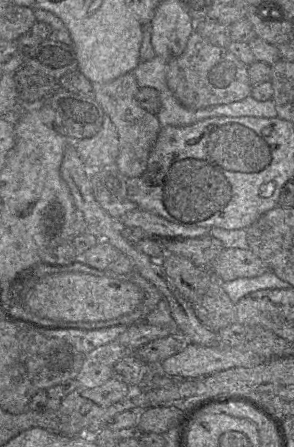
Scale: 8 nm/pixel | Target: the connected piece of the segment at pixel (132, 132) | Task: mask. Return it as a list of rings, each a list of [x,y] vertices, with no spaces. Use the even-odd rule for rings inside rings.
[[[133,73],[124,74],[108,83],[92,83],[95,100],[104,110],[105,114],[114,123],[119,139],[119,154],[115,163],[117,169],[128,178],[141,176],[147,169],[150,152],[157,140],[162,128],[156,115],[142,108],[136,100],[136,94],[140,89]]]

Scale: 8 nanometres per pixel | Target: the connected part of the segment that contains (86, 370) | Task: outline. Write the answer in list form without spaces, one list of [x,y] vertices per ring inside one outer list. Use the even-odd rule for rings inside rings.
[[[116,340],[92,350],[85,355],[76,377],[78,387],[99,388],[112,377],[114,365],[131,353],[133,351]]]

